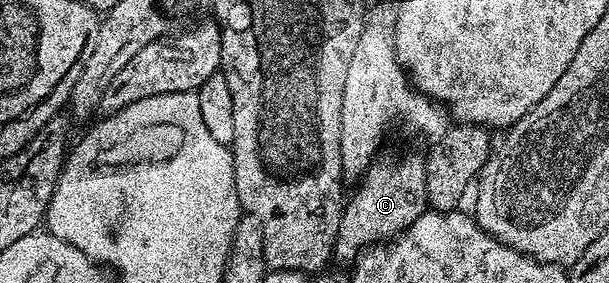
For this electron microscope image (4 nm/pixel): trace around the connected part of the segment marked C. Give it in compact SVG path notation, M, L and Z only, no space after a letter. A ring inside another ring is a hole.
M407 153L396 161L383 161L372 164L371 168L363 174L358 182L355 194L346 198L341 215L341 223L337 227L334 256L358 258L359 254L380 244L386 243L405 232L422 213L428 212L427 203L427 172L425 171L426 156L420 153Z

